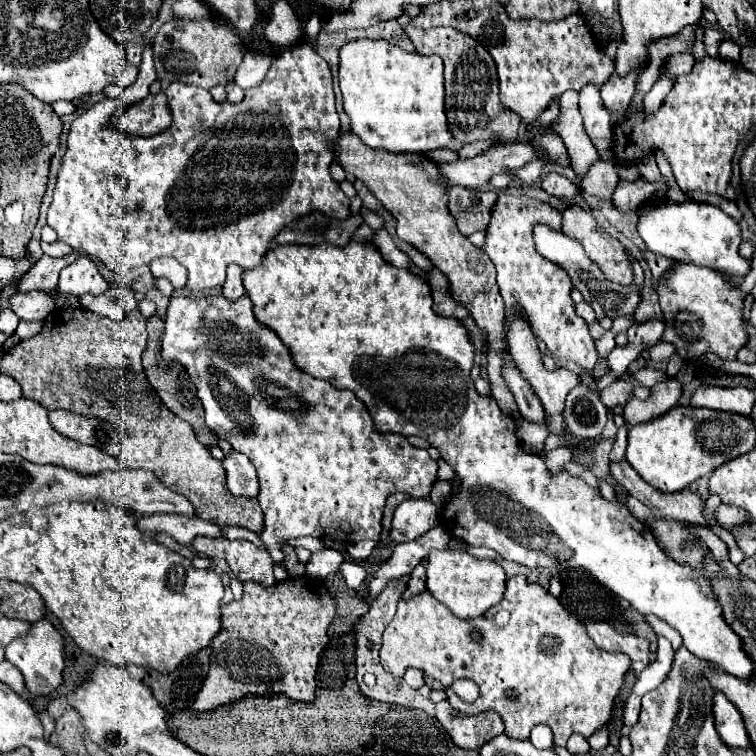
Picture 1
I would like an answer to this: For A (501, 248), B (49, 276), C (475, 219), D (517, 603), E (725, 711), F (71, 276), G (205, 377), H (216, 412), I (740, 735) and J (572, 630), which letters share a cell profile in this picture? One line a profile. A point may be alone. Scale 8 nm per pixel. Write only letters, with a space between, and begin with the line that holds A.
A
B
C
D J
E I
F
G H

